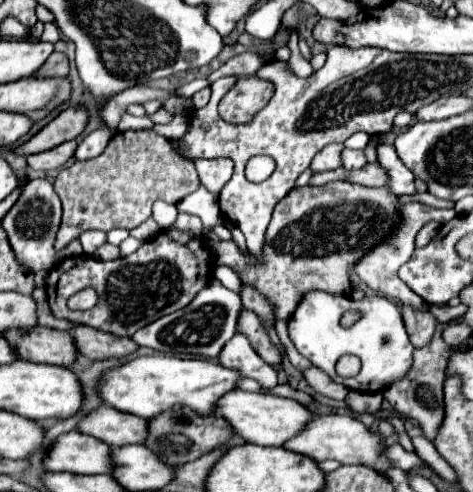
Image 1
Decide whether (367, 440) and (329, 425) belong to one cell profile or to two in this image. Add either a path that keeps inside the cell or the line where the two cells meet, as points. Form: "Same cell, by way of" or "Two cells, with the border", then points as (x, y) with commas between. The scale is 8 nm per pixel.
Same cell, by way of (348, 429)

